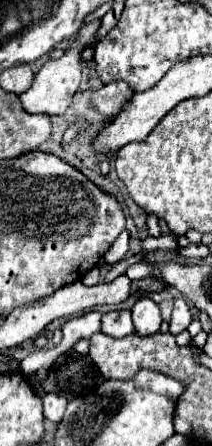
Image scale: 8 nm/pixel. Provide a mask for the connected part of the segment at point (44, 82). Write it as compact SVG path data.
M94 21L94 23L88 23L88 25L82 25L82 29L78 31L74 43L70 43L70 47L64 51L64 55L60 59L54 59L54 61L48 61L42 65L42 69L34 75L34 81L32 81L32 87L20 95L20 101L22 101L22 107L28 111L28 113L44 113L44 115L62 115L70 103L72 103L72 97L74 93L78 91L78 85L80 85L80 53L84 49L84 45L90 41L90 37L98 31L100 27L100 21Z

